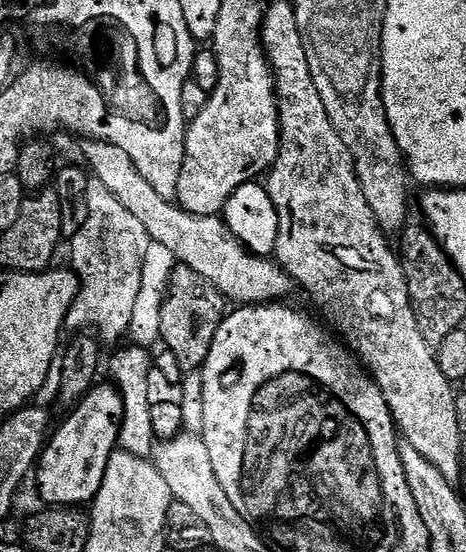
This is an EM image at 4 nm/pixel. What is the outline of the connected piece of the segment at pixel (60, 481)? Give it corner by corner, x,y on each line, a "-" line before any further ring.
95,386
84,396
81,403
72,409
73,412
61,424
61,429
48,437
41,458
35,465
37,476
37,492
49,506
89,506
99,494
99,486
103,486
103,474
107,474
107,462
114,452
118,451
120,424
124,420
124,400
113,386
101,388

